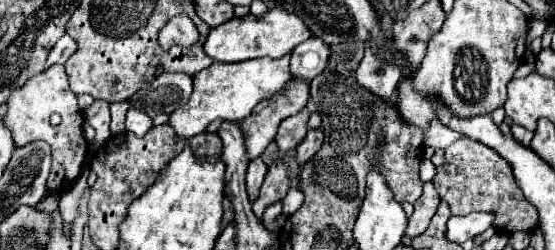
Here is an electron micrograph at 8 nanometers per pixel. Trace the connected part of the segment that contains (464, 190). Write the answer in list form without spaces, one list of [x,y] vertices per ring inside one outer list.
[[[460,138],[444,150],[446,164],[438,168],[434,178],[440,198],[450,204],[452,214],[466,216],[470,212],[496,212],[494,226],[498,232],[512,234],[516,230],[532,230],[536,226],[538,214],[536,208],[524,198],[522,190],[516,186],[512,168],[500,154],[494,154],[492,148],[476,142],[472,138]]]

